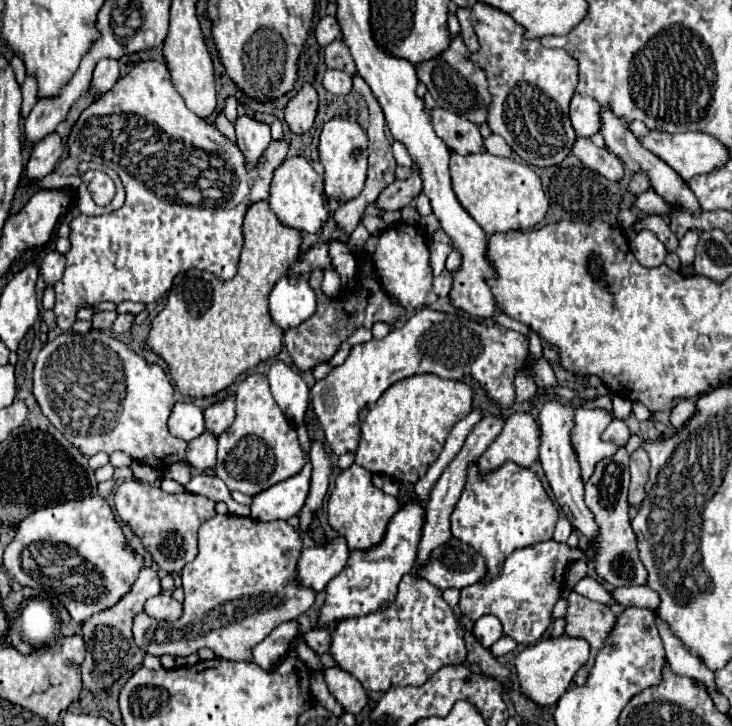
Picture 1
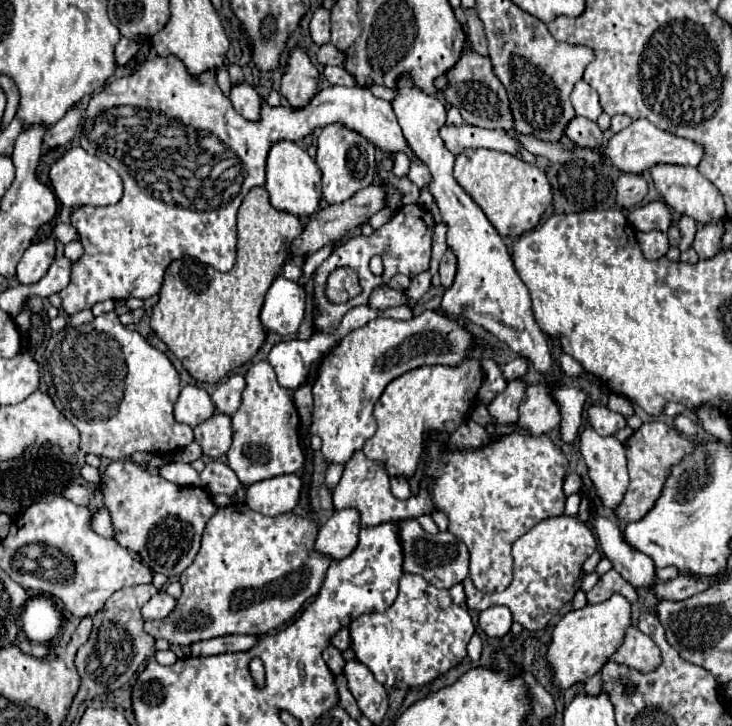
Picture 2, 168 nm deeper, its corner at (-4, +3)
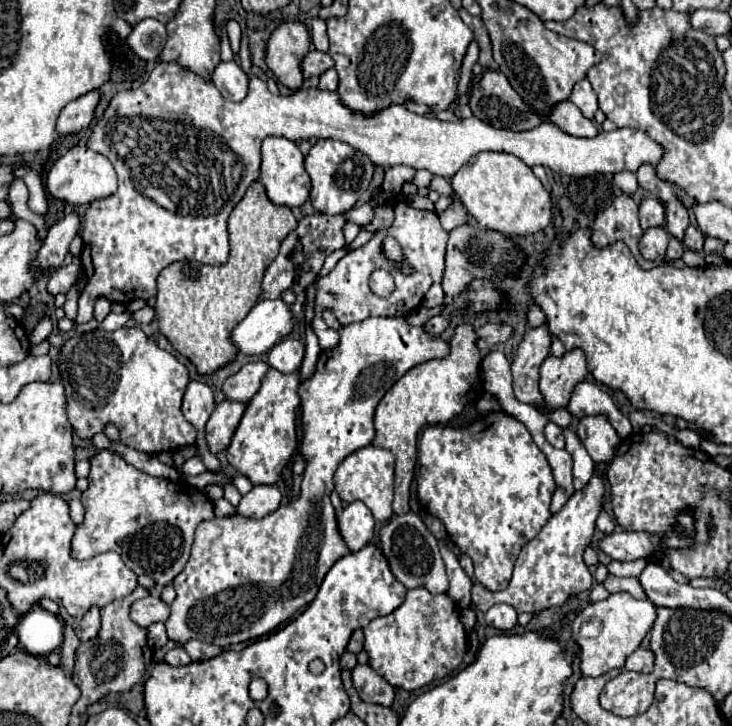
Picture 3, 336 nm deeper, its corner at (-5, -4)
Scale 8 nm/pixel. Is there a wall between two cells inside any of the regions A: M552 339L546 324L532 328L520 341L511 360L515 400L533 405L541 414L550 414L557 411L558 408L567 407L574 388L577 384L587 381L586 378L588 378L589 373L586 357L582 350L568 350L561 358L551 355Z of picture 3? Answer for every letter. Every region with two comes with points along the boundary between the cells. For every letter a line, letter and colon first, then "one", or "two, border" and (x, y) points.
A: two, border (550, 355), (539, 366), (538, 391), (541, 399), (538, 403), (532, 404)

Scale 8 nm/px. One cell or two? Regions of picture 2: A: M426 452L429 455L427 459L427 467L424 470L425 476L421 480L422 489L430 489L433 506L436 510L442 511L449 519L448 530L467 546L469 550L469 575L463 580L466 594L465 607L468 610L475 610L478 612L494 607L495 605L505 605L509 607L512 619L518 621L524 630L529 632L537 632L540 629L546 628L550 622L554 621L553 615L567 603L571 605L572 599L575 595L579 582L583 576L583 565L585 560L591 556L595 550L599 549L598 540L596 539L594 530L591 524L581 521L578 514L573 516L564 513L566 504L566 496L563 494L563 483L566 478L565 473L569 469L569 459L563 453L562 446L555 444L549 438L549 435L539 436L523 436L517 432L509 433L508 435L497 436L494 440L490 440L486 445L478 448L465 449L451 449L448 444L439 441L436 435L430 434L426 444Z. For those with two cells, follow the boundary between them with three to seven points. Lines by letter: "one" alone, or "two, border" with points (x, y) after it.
A: two, border (563, 512), (539, 520), (512, 545), (512, 578), (501, 591), (478, 590), (468, 575)

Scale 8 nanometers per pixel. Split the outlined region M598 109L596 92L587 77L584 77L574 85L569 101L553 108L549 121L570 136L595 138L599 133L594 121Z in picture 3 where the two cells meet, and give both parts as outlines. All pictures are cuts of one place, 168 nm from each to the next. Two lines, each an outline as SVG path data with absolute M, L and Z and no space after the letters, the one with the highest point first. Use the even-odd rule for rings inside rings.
M587 77L576 82L572 89L572 95L570 95L569 101L580 109L580 112L582 112L587 120L594 121L594 115L596 115L599 106L596 92L592 89Z
M570 101L557 104L550 114L549 121L566 134L578 138L595 138L599 133L595 121L587 120L580 109Z

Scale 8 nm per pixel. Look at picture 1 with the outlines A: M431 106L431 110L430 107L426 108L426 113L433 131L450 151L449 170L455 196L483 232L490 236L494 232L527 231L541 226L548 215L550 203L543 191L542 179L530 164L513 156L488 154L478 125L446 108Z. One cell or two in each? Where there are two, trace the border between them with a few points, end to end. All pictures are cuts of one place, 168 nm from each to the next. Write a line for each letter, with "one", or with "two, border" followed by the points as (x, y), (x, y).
A: two, border (484, 151), (468, 155), (460, 155), (455, 152), (450, 153)

